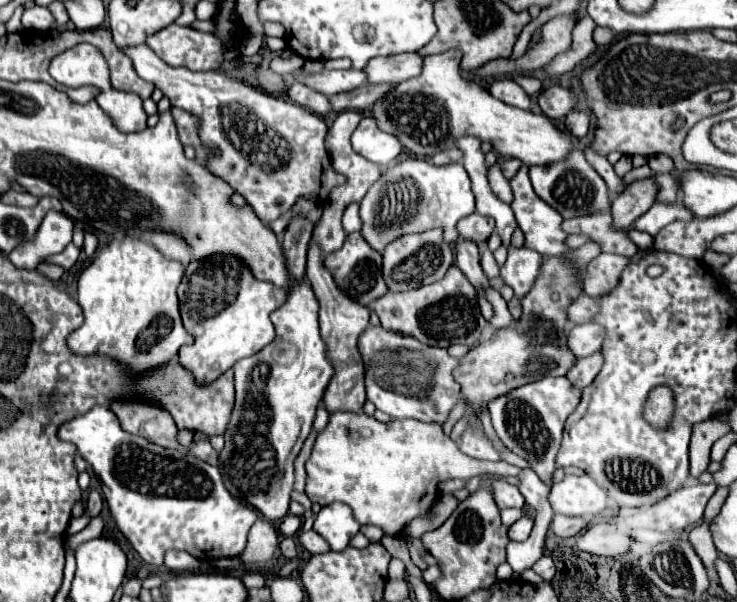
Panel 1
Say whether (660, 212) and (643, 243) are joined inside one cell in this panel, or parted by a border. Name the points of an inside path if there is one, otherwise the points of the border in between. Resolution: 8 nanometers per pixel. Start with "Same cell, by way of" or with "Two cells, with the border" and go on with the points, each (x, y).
Two cells, with the border (632, 227), (641, 232), (648, 232), (653, 238)

